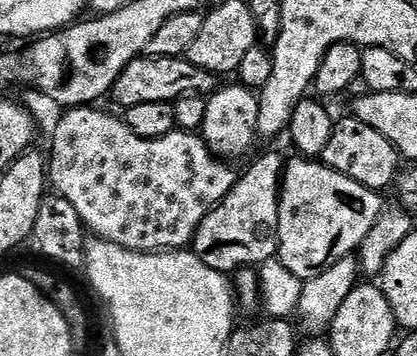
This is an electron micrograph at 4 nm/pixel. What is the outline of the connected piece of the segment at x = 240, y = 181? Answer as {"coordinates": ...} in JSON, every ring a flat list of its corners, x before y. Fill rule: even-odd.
{"coordinates":[[267,154,238,175,234,188,201,220,195,233,193,253,209,268,230,275,262,267,279,252,279,183,283,181,285,158]]}

